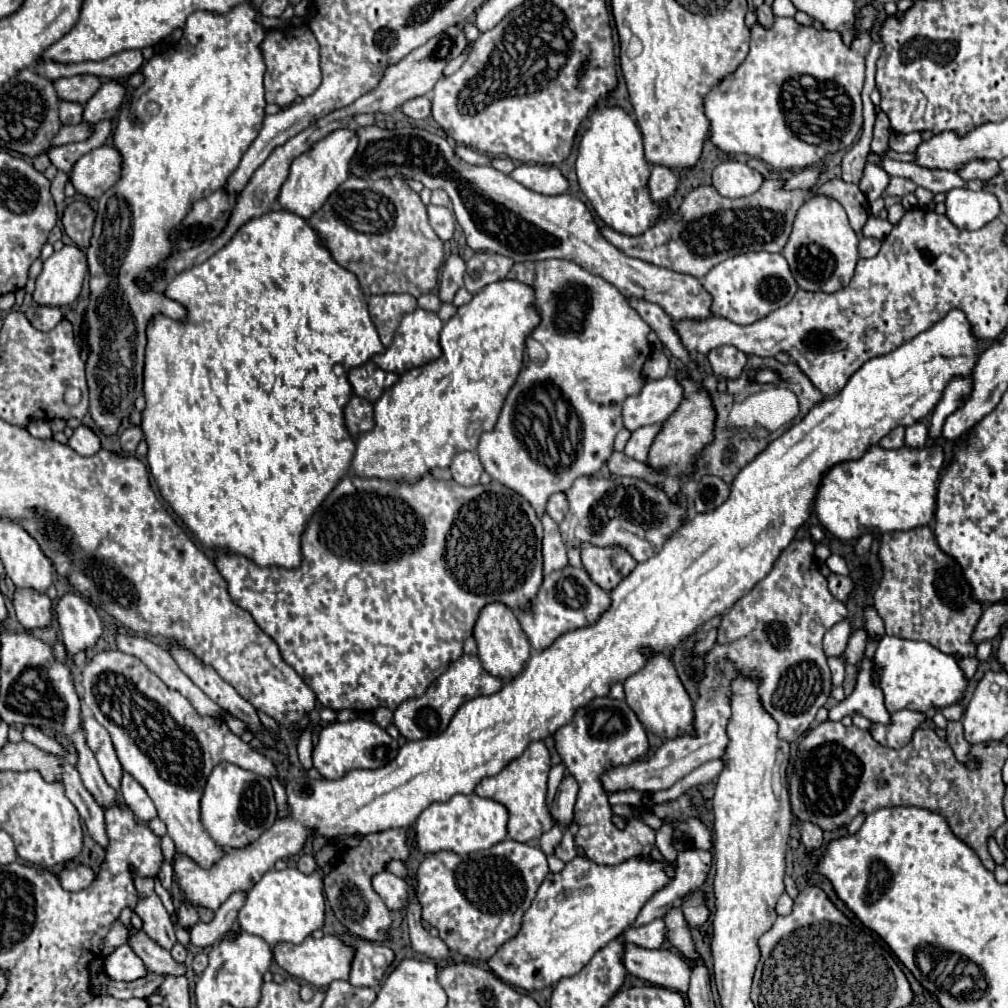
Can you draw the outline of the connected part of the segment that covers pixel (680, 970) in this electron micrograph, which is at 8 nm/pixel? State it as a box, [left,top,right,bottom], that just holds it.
[625,945,691,995]

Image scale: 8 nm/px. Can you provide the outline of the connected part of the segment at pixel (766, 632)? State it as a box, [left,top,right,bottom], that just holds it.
[603,539,847,793]

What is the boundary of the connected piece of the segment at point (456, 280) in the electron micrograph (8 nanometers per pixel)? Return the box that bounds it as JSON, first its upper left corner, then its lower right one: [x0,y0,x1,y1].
[439,255,465,303]

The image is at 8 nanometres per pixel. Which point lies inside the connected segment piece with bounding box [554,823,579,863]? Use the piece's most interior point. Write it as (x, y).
(566, 851)

